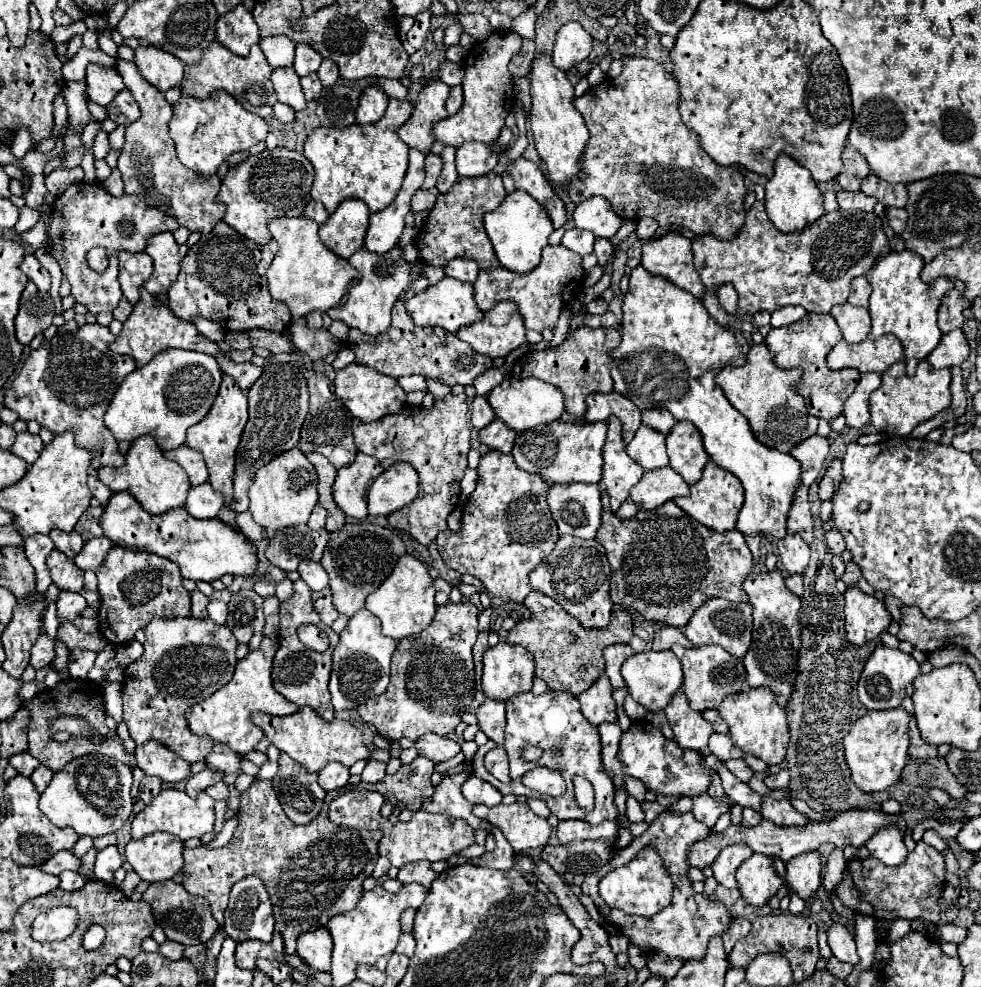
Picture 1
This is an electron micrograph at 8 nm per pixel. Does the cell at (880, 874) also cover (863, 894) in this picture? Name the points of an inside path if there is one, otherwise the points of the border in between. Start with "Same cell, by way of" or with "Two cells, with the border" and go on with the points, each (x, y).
Same cell, by way of (877, 888)

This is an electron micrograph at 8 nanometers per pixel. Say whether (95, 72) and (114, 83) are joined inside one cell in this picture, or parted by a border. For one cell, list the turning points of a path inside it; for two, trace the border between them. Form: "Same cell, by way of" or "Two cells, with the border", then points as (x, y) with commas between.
Same cell, by way of (105, 77)

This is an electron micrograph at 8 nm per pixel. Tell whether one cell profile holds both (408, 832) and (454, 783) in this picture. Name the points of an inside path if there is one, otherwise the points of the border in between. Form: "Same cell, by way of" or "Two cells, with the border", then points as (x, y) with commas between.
Two cells, with the border (423, 808), (423, 810), (433, 814), (464, 819), (475, 830)

